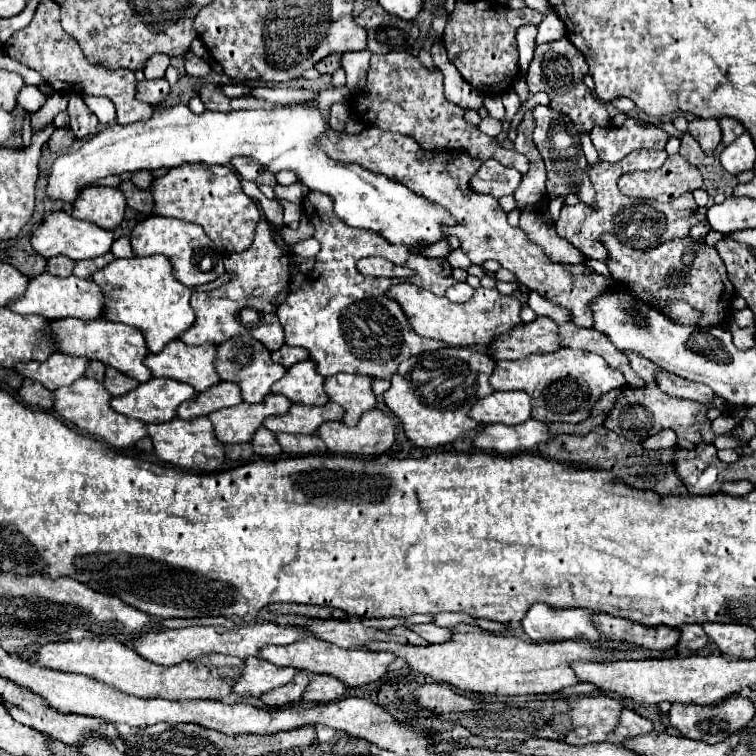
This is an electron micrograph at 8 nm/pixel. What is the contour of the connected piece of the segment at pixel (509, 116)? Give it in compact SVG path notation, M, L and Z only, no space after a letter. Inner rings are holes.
M513 90L503 92L503 96L501 96L501 98L503 98L503 104L505 104L505 120L501 122L503 127L502 132L496 137L497 143L500 147L507 139L509 128L511 128L511 120L513 120L513 116L517 114L517 110L519 110L519 106L521 106L519 96L517 96Z

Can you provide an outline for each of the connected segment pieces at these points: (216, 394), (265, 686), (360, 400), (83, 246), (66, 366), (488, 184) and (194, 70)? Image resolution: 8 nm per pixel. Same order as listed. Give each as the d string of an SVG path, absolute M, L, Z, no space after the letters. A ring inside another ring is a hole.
M219 382L211 386L209 390L197 394L193 402L183 402L177 410L177 416L183 420L193 420L199 416L209 416L211 412L227 406L241 404L241 388L235 386L233 382Z
M245 658L241 674L233 686L239 696L261 696L293 680L295 668L279 668L259 658Z
M335 374L325 380L325 392L329 398L345 408L343 422L355 426L363 412L375 408L377 398L373 394L373 378L363 374Z
M53 212L35 230L35 234L31 238L31 244L45 258L63 254L63 256L69 256L73 260L89 260L89 258L97 258L101 254L107 254L111 250L113 240L115 240L113 230L101 230L101 226L95 226L93 222L77 220L77 218L73 218L65 212Z
M53 354L47 362L25 362L17 364L17 370L31 380L41 382L49 390L57 390L63 386L71 386L75 380L79 380L85 374L85 368L89 364L89 358L81 356L69 356L69 354Z
M495 158L483 162L477 174L471 178L471 186L479 194L491 194L495 198L509 196L517 190L521 182L521 174L513 168L505 168Z
M191 52L185 54L185 70L189 76L195 76L195 78L205 78L211 72L209 64L203 58L193 56Z

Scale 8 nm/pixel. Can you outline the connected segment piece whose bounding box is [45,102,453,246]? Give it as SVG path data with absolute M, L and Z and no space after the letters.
M299 102L277 106L271 110L231 110L203 114L191 112L185 104L155 106L149 120L133 124L111 124L91 136L79 150L55 158L47 178L47 198L51 202L73 204L79 192L93 182L135 170L173 168L183 162L205 166L227 166L233 158L249 158L259 162L271 174L291 170L299 182L311 190L319 190L333 198L335 214L355 228L375 230L393 244L417 246L433 244L443 238L441 224L453 224L449 212L423 196L413 194L403 184L383 174L361 168L359 164L343 164L331 160L319 146L321 136L329 130L315 102Z

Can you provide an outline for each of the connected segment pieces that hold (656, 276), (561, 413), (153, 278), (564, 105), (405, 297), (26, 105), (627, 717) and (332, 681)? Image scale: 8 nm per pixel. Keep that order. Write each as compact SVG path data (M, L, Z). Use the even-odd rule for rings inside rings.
M607 234L601 240L609 250L607 266L611 270L611 276L621 286L629 286L629 290L637 298L659 308L665 316L669 314L669 306L673 302L687 302L699 312L699 322L697 322L699 328L713 328L727 324L727 308L731 302L731 292L725 290L725 284L729 284L729 276L721 256L713 246L709 246L703 240L693 240L691 236L663 242L651 250L627 248L615 238L609 238ZM687 252L693 254L691 264L683 262L683 254Z
M561 348L553 354L527 356L523 360L499 360L495 364L491 386L495 390L523 390L533 400L533 418L541 422L583 422L589 418L597 400L613 388L625 386L625 376L607 366L607 362L585 350Z
M161 254L113 260L109 266L97 270L93 280L107 294L105 318L143 330L151 352L161 352L171 340L177 340L195 322L195 314L189 306L191 290L177 282L169 258Z
M559 38L553 42L545 42L539 44L535 48L535 56L529 64L529 72L527 72L527 84L531 92L547 92L551 98L551 106L555 106L555 110L561 110L563 114L567 114L575 126L579 126L579 130L591 132L593 126L603 126L603 128L613 128L613 122L605 110L605 104L599 102L597 98L593 98L591 90L583 84L583 76L587 74L587 62L583 58L583 54L569 42L569 38Z
M403 282L389 288L389 296L397 298L401 302L401 308L405 308L405 314L411 320L413 330L419 336L443 340L449 346L471 346L471 344L491 344L495 336L505 334L517 326L521 326L521 302L515 296L505 296L497 288L477 288L473 298L465 304L455 304L447 300L445 296L435 296L415 284Z
M25 86L25 90L19 96L19 106L27 112L37 112L45 104L45 100L47 100L47 96L41 94L37 90L37 86Z
M623 708L621 710L621 716L619 716L619 724L615 726L613 730L613 740L617 742L623 742L627 738L633 738L633 736L641 736L641 734L649 734L653 730L653 724L647 720L647 718L641 718L639 714L635 714L633 710L629 708Z
M311 674L311 682L303 694L303 700L313 700L321 704L329 704L341 700L345 694L345 684L333 676L319 676Z

